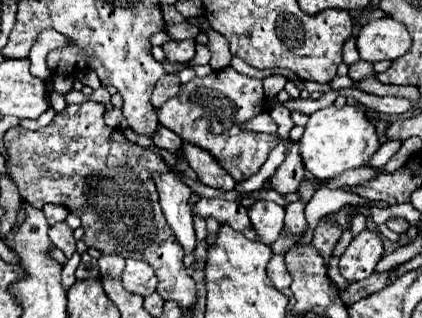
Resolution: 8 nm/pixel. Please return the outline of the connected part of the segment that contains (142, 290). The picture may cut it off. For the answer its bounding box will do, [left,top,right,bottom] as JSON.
[122,258,158,296]

